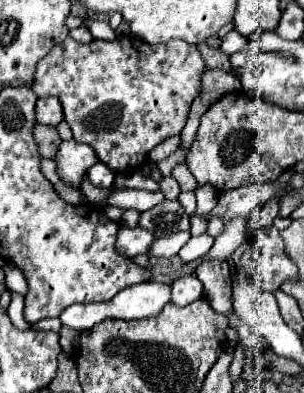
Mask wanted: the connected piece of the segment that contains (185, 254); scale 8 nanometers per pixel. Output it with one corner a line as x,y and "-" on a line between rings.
207,233
205,235
197,235
197,237
191,237
185,247
179,251
179,261
181,263
193,263
193,261
199,261
213,245
213,237
209,237

